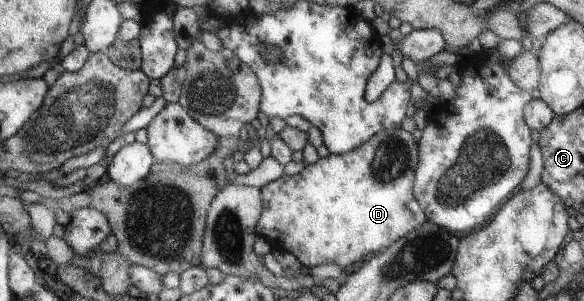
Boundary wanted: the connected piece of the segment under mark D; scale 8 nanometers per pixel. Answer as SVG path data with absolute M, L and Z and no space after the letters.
M395 128L384 132L379 132L378 135L372 136L362 146L355 148L350 152L335 155L330 153L327 157L319 158L314 164L306 165L305 168L298 174L289 176L284 173L280 178L269 182L262 187L263 192L263 212L259 216L258 230L260 236L267 239L272 246L283 249L286 252L294 254L300 261L302 266L306 268L314 268L321 264L336 264L344 270L350 262L358 262L360 258L364 258L366 254L374 254L376 250L384 250L390 244L394 244L396 240L406 236L408 232L415 231L426 222L427 215L424 212L423 205L415 197L415 171L419 166L419 142L411 132L403 129Z

